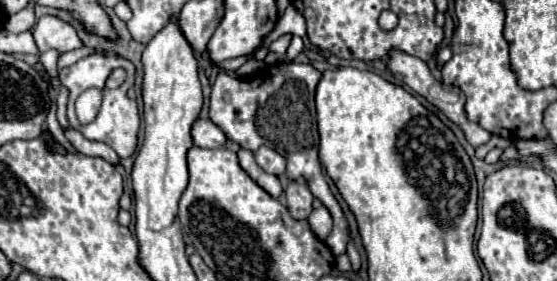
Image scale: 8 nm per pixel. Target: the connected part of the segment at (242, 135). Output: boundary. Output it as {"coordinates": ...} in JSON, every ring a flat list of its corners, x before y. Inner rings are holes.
{"coordinates":[[281,62,263,68,253,78,239,78,221,70,211,90,209,118,225,132,225,136,237,142,241,148,255,152,261,146,267,146,287,158,287,176,291,180,303,178,333,216,333,232,325,240,335,256,345,252,347,244,347,222,341,212,341,206,333,198,325,176,323,166,317,158,319,134,317,134,317,112,315,112,315,88,321,80,321,72,311,64,301,62]]}

